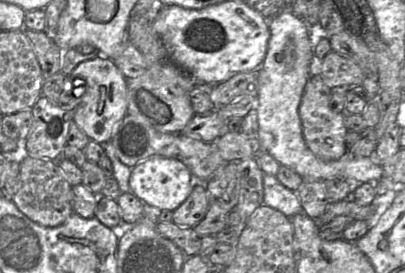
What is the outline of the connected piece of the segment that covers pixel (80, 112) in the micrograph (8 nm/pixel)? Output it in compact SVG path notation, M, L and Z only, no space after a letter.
M97 57L78 64L64 80L65 91L58 100L58 107L73 111L72 121L98 143L109 142L117 127L127 115L127 79L113 60Z

